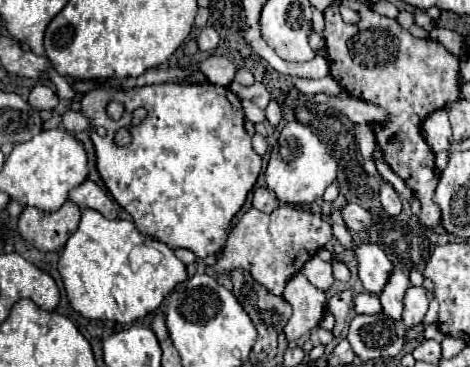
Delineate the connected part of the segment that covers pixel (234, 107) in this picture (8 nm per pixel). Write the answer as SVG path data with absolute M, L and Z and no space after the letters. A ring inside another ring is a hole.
M159 84L159 86L145 86L145 88L133 88L133 90L113 90L113 88L95 88L91 92L87 92L81 100L81 114L89 120L89 138L93 140L93 146L95 146L95 164L97 164L97 170L99 170L99 176L101 180L105 182L107 190L111 192L111 196L117 200L117 204L127 210L131 216L133 216L133 222L137 226L137 230L145 236L151 236L153 240L163 240L169 248L177 250L177 248L187 248L191 252L195 252L197 258L205 258L205 256L211 256L211 254L219 254L231 234L231 222L235 218L235 214L241 210L249 190L255 186L257 178L259 178L259 172L261 172L261 156L253 152L251 148L251 136L245 132L243 128L243 122L245 122L245 116L243 116L243 108L241 108L241 100L225 86L215 86L215 84L185 84L185 86L179 86L179 84ZM111 100L119 100L125 104L125 116L121 120L111 120L107 114L105 114L105 106L107 102ZM137 108L145 108L147 110L147 118L143 118L139 124L133 126L133 114ZM95 128L107 128L107 136L97 136L95 134ZM121 128L129 128L131 132L131 144L127 146L117 146L115 144L115 134L121 130Z

